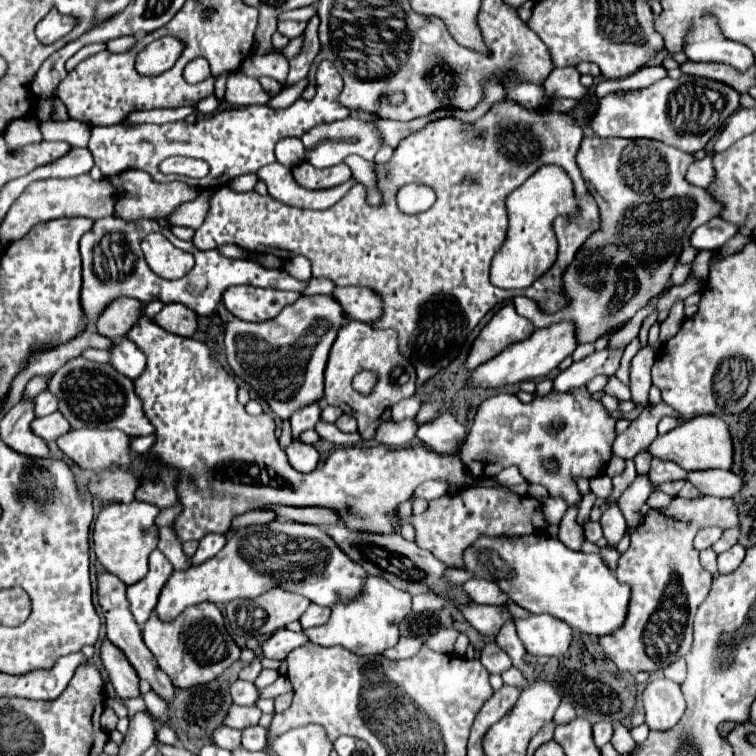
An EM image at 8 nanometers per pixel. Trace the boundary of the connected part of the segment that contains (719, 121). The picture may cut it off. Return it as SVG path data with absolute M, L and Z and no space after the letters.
M682 75L680 79L664 77L646 89L616 91L598 99L588 127L598 137L648 137L694 153L706 147L738 107L740 95L724 83L692 75Z

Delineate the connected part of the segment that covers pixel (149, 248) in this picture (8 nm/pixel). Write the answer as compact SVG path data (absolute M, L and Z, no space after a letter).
M150 233L142 251L150 269L164 279L180 279L194 267L194 255L175 247L162 233Z

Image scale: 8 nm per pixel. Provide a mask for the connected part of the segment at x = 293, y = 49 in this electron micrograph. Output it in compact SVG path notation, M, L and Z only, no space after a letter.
M303 35L289 41L288 45L279 51L279 54L284 55L287 59L292 59L296 56L303 47Z

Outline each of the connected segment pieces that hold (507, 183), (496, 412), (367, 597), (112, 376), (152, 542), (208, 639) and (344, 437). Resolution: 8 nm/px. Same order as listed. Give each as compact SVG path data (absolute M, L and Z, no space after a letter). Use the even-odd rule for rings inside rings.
M502 101L492 107L490 113L482 117L476 125L462 125L456 119L440 119L430 123L420 133L408 135L408 139L404 139L394 151L390 163L376 165L380 191L384 191L384 205L380 207L370 207L366 203L366 191L360 183L356 183L334 207L326 211L296 209L272 199L270 195L262 197L254 191L236 193L228 187L222 187L212 193L210 211L202 227L196 229L192 243L200 251L216 249L224 243L234 243L250 253L270 253L272 249L282 249L290 251L292 255L306 255L312 261L312 277L328 277L336 285L358 285L376 291L384 301L384 315L372 325L376 329L392 327L398 331L400 353L412 361L418 373L418 385L422 385L456 357L466 341L466 335L496 303L518 295L512 291L496 289L490 283L490 261L506 239L506 197L516 187L520 187L532 173L550 163L560 165L572 177L576 199L582 205L582 213L578 217L557 217L553 221L552 229L558 239L558 257L554 265L534 281L532 293L524 295L536 301L542 313L556 313L568 307L570 299L564 293L562 275L574 261L574 255L586 243L586 239L600 229L598 207L576 165L576 151L582 137L584 135L580 125L568 113L548 115L548 119L540 119L536 111L528 111L514 103L510 105L508 101ZM406 183L422 183L432 187L436 191L436 203L426 213L402 213L394 203L394 193L400 189L400 185Z
M580 387L576 391L568 391L564 395L552 393L546 397L536 397L528 405L520 403L516 395L498 393L498 395L492 395L480 403L476 417L474 417L474 423L472 423L472 429L468 433L468 439L460 449L460 459L462 459L468 475L472 475L474 479L494 477L500 473L500 469L516 465L528 483L540 483L548 489L548 493L554 499L560 497L568 505L576 505L582 499L578 485L576 485L576 479L578 477L594 479L594 477L604 475L604 471L606 471L606 465L608 465L608 459L612 453L612 443L616 439L614 425L616 425L616 419L612 419L608 415L608 411L602 407L600 401L590 397L586 387ZM548 455L556 455L556 461L560 463L558 473L544 471L542 459L548 459Z
M370 577L362 595L352 603L338 603L332 607L330 621L324 627L304 629L306 637L322 647L342 645L356 655L380 655L384 649L394 647L398 643L398 623L412 611L412 597L406 591L392 587L388 581L380 577Z
M76 357L54 371L48 391L58 397L60 413L68 419L72 429L120 429L132 437L154 435L154 425L142 411L142 401L134 391L132 379L110 365L98 365L84 357Z
M130 501L130 503L110 503L106 505L94 523L92 541L98 561L114 573L126 585L134 585L148 573L148 557L158 545L158 527L154 523L160 509L152 503Z
M212 603L188 607L170 623L160 621L156 611L152 611L148 621L142 625L142 639L174 687L190 689L204 685L216 679L226 667L230 667L230 663L240 659L240 649L228 635L220 609Z
M318 421L316 423L316 433L324 441L330 441L334 445L352 445L352 443L358 443L359 440L362 440L359 432L343 433L334 423L328 423L328 421Z

